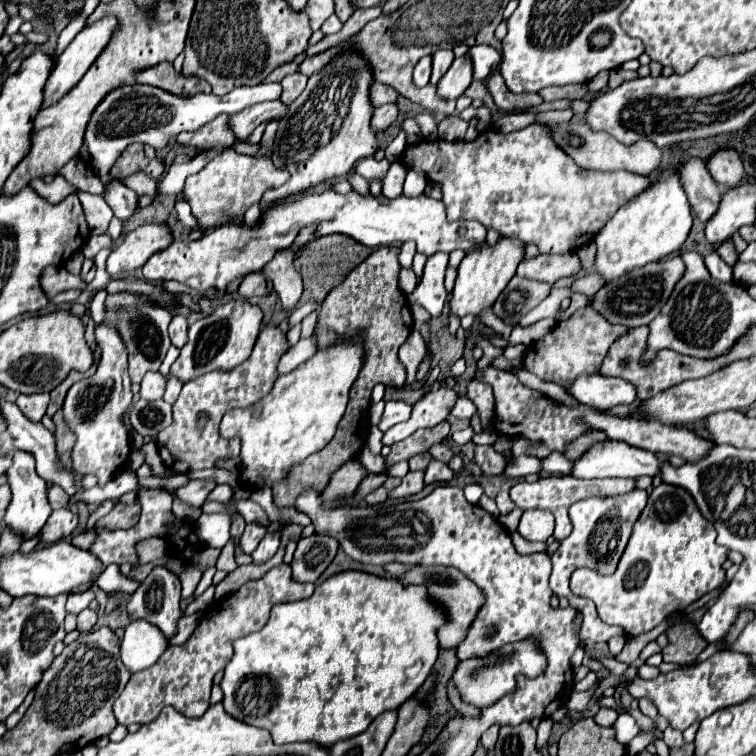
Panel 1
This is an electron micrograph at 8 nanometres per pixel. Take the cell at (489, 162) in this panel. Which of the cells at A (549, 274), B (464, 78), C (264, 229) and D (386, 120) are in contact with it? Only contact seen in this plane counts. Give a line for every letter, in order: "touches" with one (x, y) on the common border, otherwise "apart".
A: touches (559, 254)
B: apart
C: touches (460, 220)
D: apart

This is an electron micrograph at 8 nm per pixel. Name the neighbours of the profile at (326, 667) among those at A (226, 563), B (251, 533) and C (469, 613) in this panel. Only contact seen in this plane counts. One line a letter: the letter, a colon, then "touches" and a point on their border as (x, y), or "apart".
A: apart
B: apart
C: touches (431, 600)

